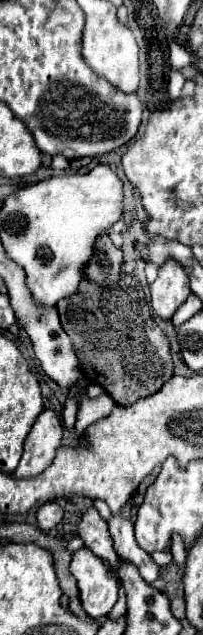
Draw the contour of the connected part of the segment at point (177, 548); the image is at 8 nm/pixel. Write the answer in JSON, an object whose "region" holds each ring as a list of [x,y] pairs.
{"region":[[[173,535],[171,552],[173,555],[173,561],[180,566],[185,566],[187,560],[187,553],[184,548],[183,540],[179,535]]]}

